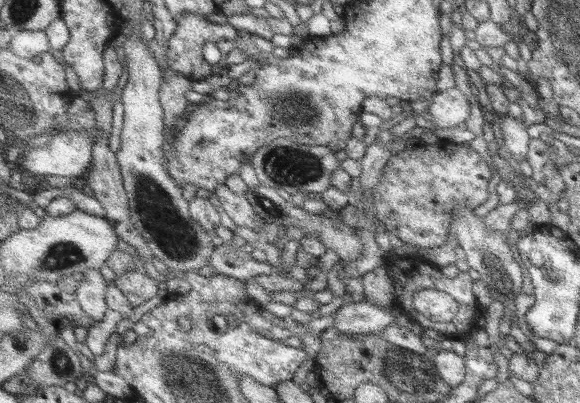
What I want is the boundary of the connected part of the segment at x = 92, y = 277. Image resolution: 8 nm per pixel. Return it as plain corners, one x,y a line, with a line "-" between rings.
91,268
85,272
85,279
79,282
76,291
82,308
96,319
96,324
105,320
108,314
108,290
111,281
100,269

